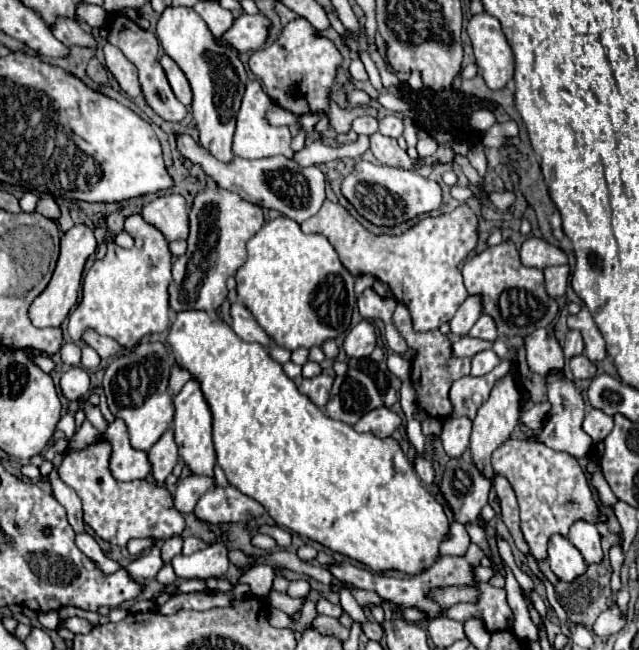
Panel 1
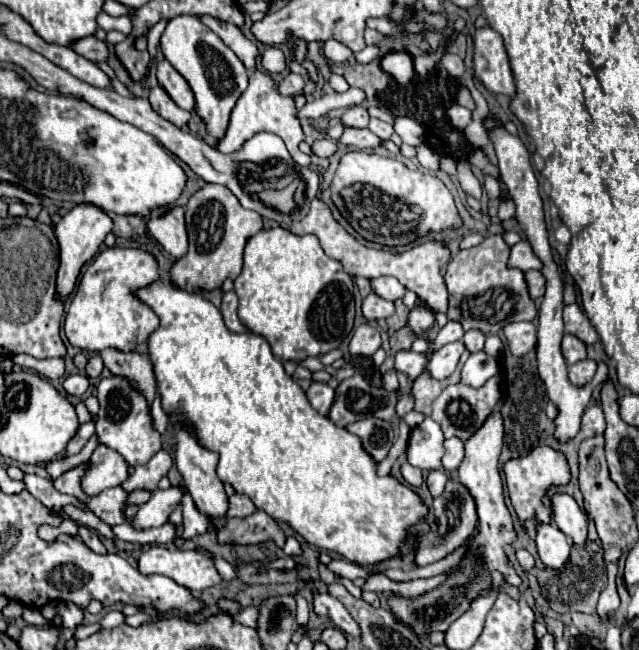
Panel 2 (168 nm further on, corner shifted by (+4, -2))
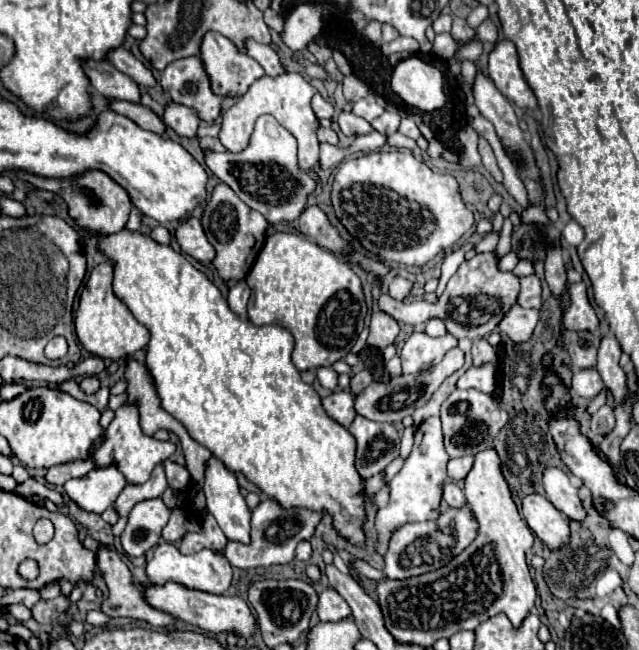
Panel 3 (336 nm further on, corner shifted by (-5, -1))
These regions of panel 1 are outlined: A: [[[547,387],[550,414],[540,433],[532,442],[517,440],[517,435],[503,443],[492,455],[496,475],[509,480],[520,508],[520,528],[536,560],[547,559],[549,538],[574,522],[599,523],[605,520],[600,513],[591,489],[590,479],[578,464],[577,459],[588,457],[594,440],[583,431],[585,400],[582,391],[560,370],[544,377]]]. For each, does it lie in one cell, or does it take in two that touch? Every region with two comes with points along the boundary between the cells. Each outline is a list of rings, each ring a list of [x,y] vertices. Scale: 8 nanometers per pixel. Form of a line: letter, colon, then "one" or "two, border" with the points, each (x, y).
A: two, border (533, 439), (542, 441), (554, 449), (566, 451), (576, 459)

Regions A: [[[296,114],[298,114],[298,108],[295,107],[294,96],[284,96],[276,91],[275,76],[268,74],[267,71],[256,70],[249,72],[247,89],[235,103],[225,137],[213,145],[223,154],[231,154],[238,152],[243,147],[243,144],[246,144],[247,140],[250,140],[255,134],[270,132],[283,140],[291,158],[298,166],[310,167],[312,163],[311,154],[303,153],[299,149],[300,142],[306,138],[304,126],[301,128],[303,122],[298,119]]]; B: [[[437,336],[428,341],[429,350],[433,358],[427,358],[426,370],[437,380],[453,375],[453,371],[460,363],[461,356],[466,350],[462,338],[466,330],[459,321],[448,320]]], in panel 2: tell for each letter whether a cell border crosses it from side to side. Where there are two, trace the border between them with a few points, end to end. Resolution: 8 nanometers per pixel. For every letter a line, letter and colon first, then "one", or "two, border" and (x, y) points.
A: one
B: two, border (461, 340), (456, 339), (447, 342), (438, 350), (431, 352)

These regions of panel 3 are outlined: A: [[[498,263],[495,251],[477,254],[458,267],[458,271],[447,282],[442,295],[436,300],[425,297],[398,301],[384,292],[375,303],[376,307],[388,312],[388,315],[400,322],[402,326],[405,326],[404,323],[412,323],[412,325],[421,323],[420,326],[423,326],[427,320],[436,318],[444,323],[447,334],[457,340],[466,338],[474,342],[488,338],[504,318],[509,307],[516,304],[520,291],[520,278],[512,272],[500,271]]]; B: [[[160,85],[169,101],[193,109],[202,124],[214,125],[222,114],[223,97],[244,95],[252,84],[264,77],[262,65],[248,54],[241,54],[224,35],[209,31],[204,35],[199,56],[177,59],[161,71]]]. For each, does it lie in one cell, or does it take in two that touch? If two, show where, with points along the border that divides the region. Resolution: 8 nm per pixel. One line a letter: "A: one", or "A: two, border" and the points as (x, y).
A: one
B: two, border (199, 56), (205, 72), (209, 76), (211, 88), (223, 96)

